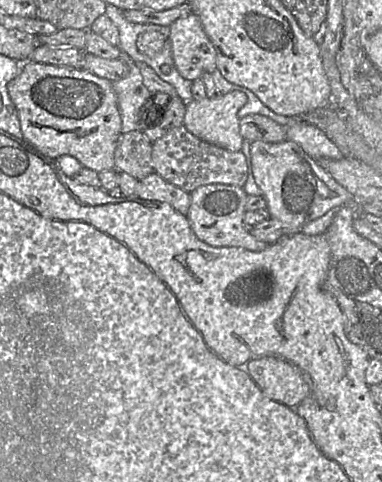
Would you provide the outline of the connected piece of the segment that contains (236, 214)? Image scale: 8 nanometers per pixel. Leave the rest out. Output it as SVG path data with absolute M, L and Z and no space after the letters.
M207 184L196 188L190 195L191 203L186 216L191 229L199 240L214 247L237 247L250 251L262 251L268 246L267 243L257 240L244 227L243 219L248 195L242 187L226 184Z

